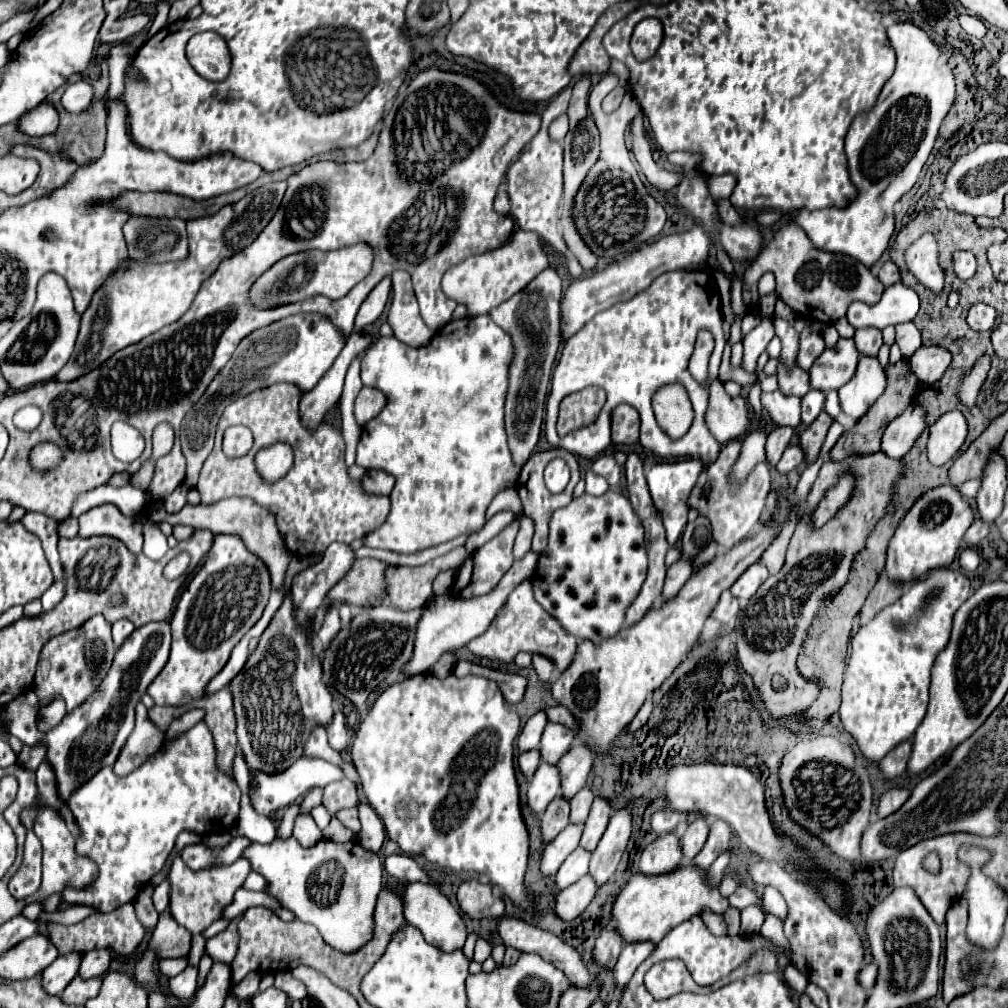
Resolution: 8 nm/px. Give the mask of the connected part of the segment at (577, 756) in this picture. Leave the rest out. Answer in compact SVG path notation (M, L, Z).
M575 744L567 754L557 762L561 774L561 796L571 800L587 782L587 776L593 766L593 752L587 746Z

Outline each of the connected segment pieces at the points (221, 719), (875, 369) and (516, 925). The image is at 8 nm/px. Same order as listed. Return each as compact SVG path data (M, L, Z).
M223 688L211 696L191 702L189 708L205 710L203 722L209 726L213 734L217 754L225 754L225 770L229 770L229 776L233 778L233 760L239 748L237 748L237 738L235 738L235 714L233 714L231 694Z
M861 356L855 376L843 388L839 388L841 410L847 416L859 420L875 404L883 390L885 390L885 372L883 366L879 364L879 358Z
M505 918L497 928L505 946L513 946L521 952L537 952L543 960L557 966L569 978L571 986L591 986L591 976L581 956L557 936L529 926L521 918Z

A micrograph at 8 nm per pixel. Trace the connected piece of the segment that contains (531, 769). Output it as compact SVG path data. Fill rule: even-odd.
M529 750L529 752L521 754L517 758L517 762L519 762L519 770L527 776L527 780L531 780L531 776L535 774L535 770L537 770L537 766L541 762L541 756L537 754L537 750Z

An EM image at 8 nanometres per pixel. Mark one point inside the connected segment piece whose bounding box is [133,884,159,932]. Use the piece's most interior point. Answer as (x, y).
(146, 914)

